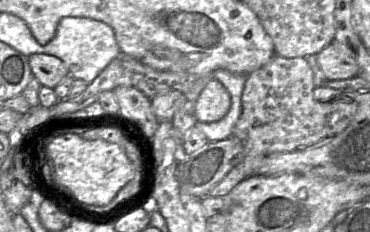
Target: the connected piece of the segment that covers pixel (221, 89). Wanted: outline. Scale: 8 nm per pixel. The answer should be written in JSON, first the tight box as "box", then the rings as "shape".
{"box":[195,79,230,122],"shape":[[[212,79],[195,101],[195,116],[199,122],[217,122],[226,116],[230,106],[229,92],[219,81]]]}

